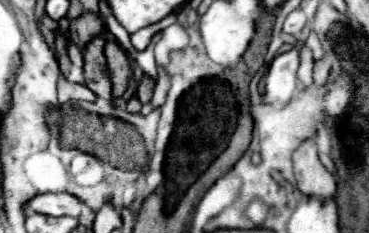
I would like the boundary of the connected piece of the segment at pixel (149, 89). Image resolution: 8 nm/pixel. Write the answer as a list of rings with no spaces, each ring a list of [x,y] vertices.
[[[145,75],[143,77],[143,81],[141,81],[141,85],[139,85],[139,101],[141,103],[149,103],[149,99],[151,99],[151,95],[153,95],[153,81]]]

